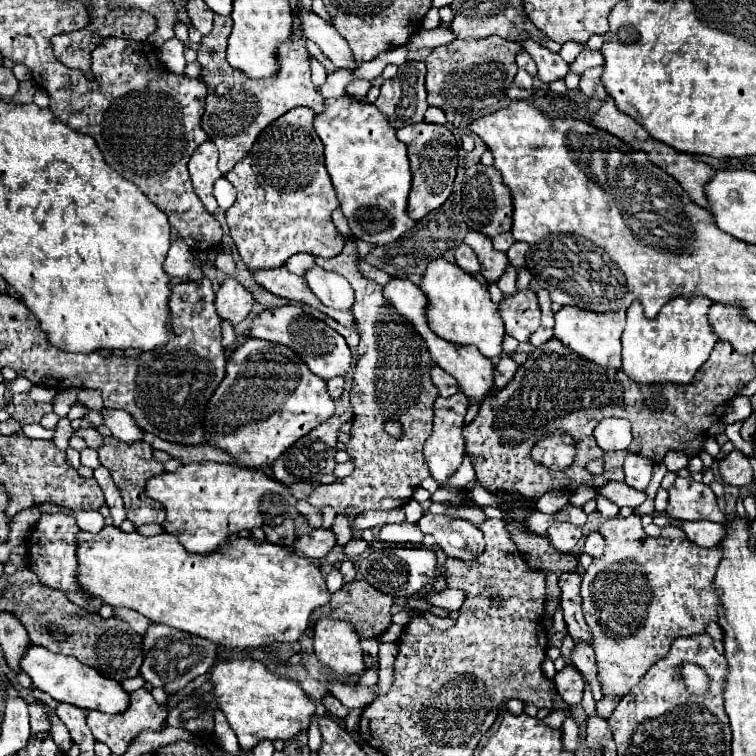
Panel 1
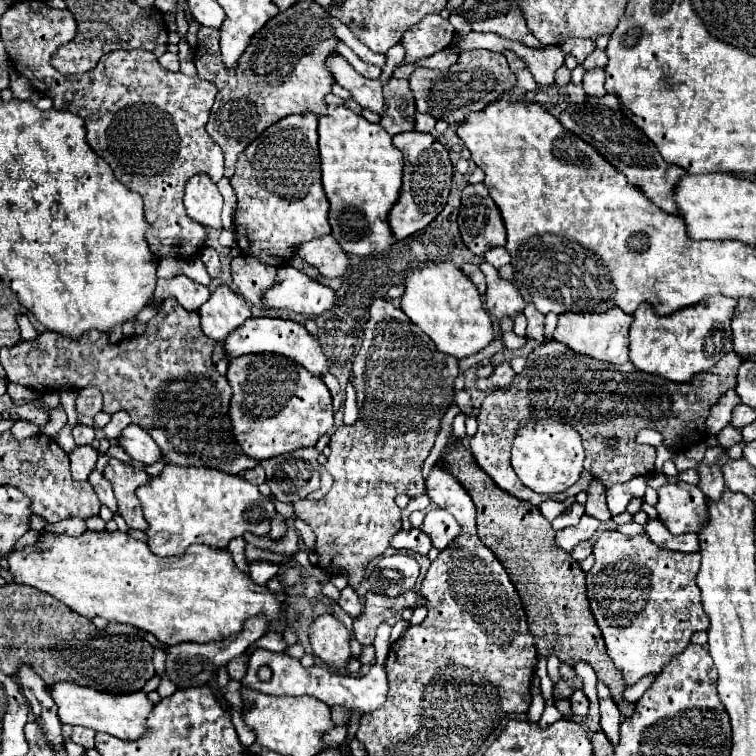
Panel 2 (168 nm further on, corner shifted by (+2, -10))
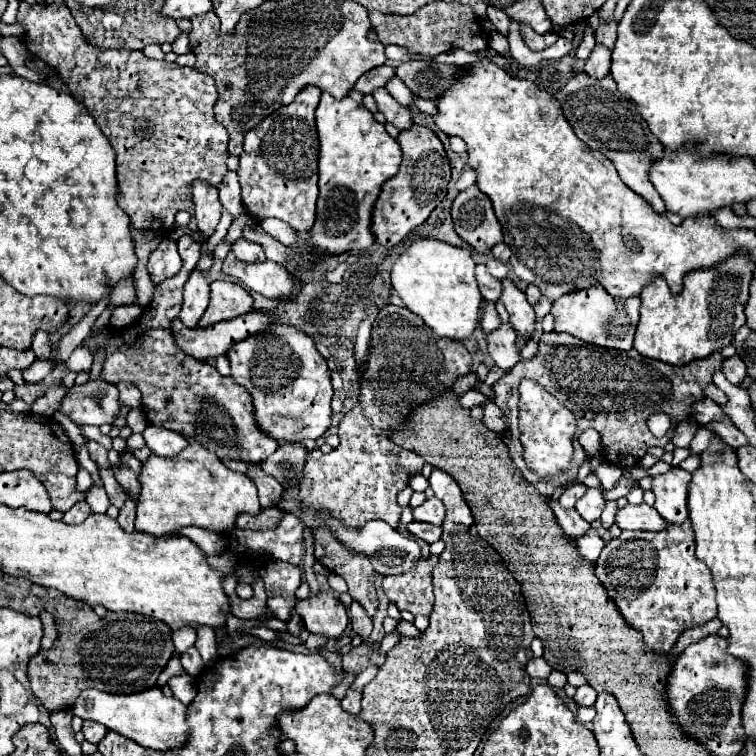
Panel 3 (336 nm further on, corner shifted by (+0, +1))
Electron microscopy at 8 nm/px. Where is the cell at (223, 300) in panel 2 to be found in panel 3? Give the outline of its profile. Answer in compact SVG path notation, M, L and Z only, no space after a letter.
M218 279L210 285L210 305L202 319L198 321L198 325L208 327L218 321L234 319L238 315L248 313L252 307L254 299L242 285Z

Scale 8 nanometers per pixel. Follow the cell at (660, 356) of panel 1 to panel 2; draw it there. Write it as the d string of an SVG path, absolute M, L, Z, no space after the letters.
M726 296L706 298L682 308L672 316L658 316L650 304L640 304L630 328L630 362L648 374L664 376L672 382L690 382L702 370L712 368L724 354L732 352L732 314L738 300Z

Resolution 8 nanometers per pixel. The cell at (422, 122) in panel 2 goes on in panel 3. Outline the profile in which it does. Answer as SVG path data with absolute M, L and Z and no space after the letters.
M394 77L394 81L390 79L390 83L386 85L386 89L390 91L390 95L396 99L396 101L400 101L404 107L408 107L408 105L412 105L414 103L414 95L412 95L412 91L398 79L398 77Z

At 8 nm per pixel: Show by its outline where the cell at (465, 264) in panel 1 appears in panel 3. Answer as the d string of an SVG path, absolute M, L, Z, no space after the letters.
M476 265L476 279L478 279L478 287L480 287L482 297L486 301L498 301L500 291L502 291L502 283L488 273L486 265Z

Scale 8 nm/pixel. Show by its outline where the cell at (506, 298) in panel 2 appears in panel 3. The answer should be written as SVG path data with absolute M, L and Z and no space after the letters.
M508 277L502 279L504 283L504 291L500 295L500 301L504 303L506 311L510 313L510 325L526 337L532 337L536 325L534 325L534 311L532 305L528 303L526 295L514 285L514 281L510 281Z

